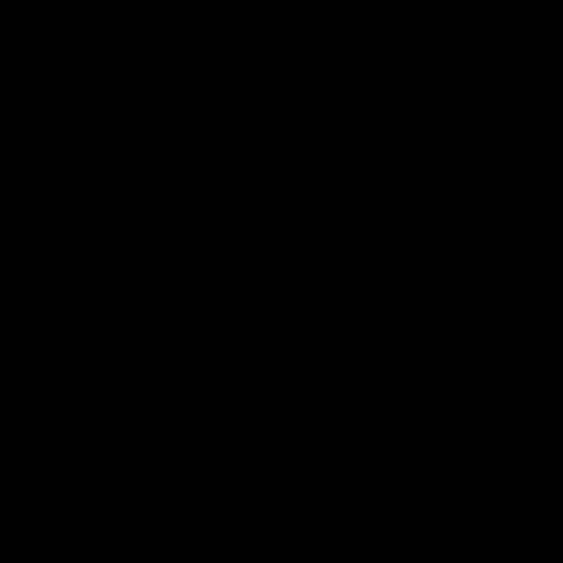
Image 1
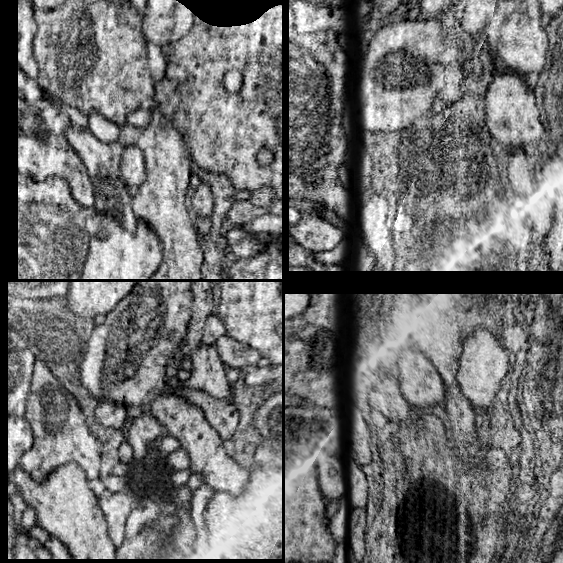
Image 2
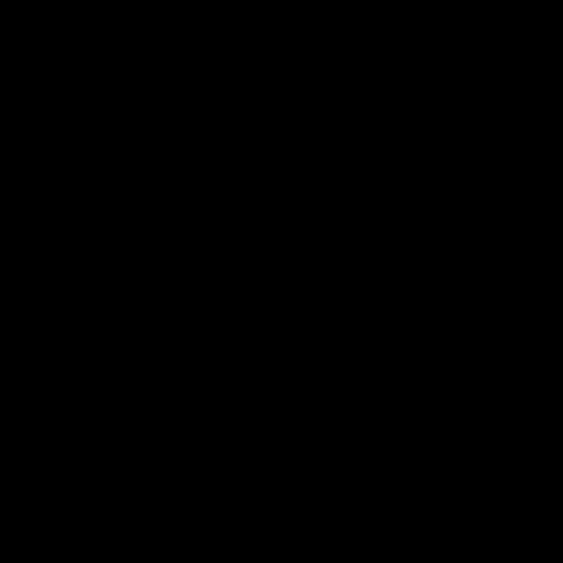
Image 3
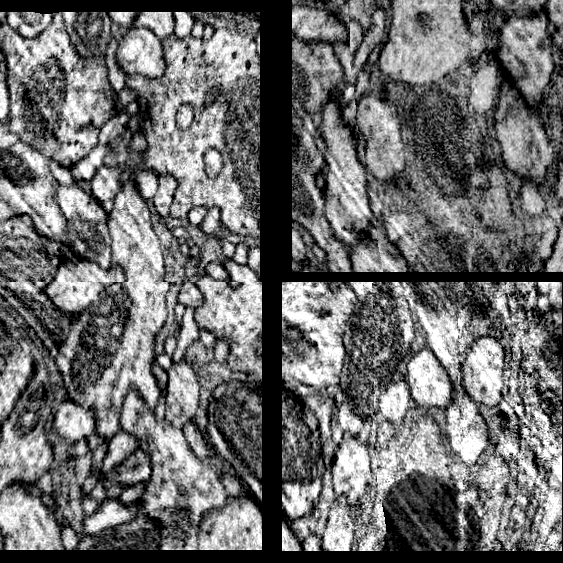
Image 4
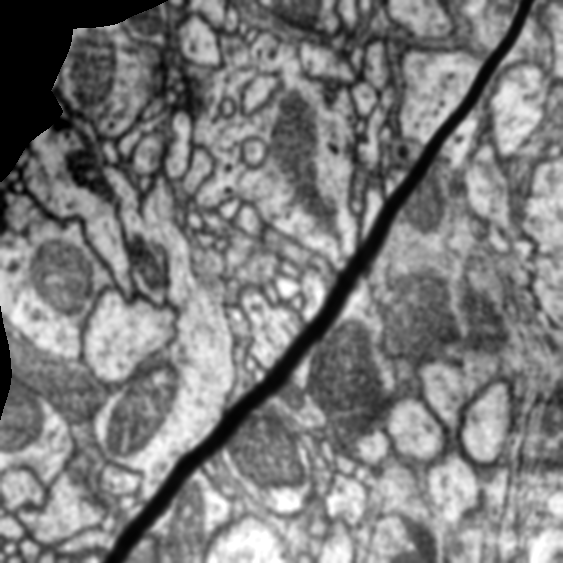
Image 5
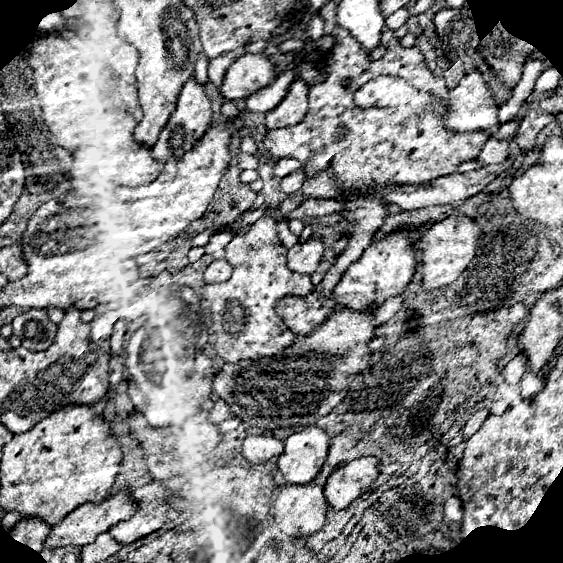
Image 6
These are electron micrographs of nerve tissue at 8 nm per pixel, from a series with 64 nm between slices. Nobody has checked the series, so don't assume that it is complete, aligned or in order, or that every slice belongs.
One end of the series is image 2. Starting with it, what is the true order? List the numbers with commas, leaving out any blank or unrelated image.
2, 4, 5, 6

